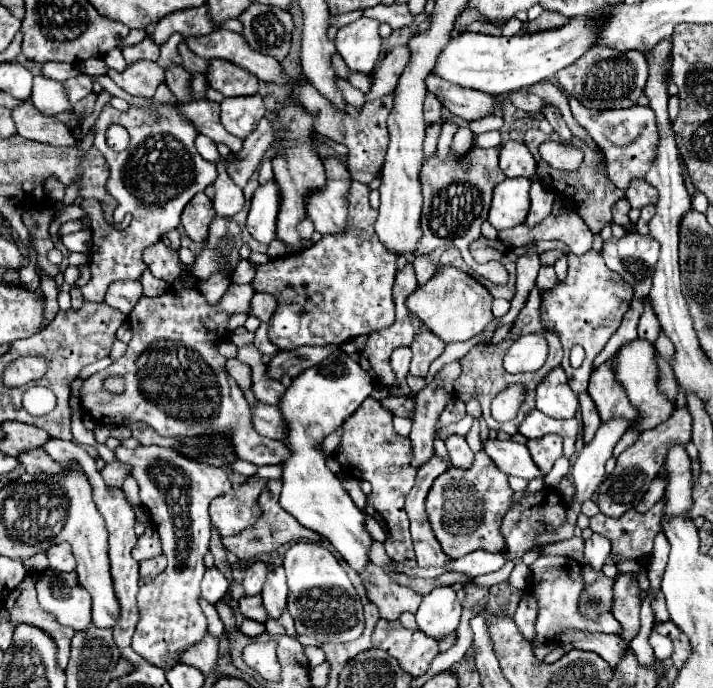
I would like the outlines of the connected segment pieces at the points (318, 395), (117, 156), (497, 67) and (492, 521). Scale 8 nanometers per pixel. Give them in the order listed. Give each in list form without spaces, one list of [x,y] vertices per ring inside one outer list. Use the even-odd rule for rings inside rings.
[[[338,349],[328,355],[320,367],[310,367],[306,373],[296,377],[280,399],[280,409],[288,421],[286,445],[292,451],[290,461],[282,463],[284,485],[280,505],[290,515],[294,515],[300,525],[328,539],[358,575],[362,575],[364,567],[368,565],[368,551],[374,543],[372,535],[366,529],[366,513],[352,503],[350,495],[342,489],[340,479],[326,467],[328,457],[316,447],[324,441],[326,435],[330,435],[350,415],[356,413],[362,401],[370,397],[372,389],[374,381],[370,373],[364,371],[352,355]]]
[[[152,99],[158,115],[154,117],[142,107],[130,105],[128,111],[118,111],[114,107],[104,107],[94,123],[94,147],[102,151],[110,165],[108,193],[126,205],[132,213],[132,223],[122,231],[122,235],[96,235],[90,251],[90,271],[92,279],[80,289],[84,301],[104,303],[106,289],[114,281],[136,281],[144,273],[146,265],[142,261],[144,247],[162,239],[162,233],[180,225],[182,209],[188,201],[212,185],[218,177],[214,163],[202,159],[194,147],[198,135],[196,127],[178,111],[176,103],[160,103]],[[110,125],[124,125],[130,133],[130,145],[124,151],[112,151],[106,145],[106,129]]]
[[[608,7],[594,9],[590,13],[572,17],[566,25],[550,31],[522,33],[514,37],[494,37],[482,33],[462,33],[458,39],[450,39],[446,49],[440,53],[432,73],[462,87],[478,89],[490,95],[524,89],[540,81],[552,79],[560,69],[576,63],[586,51],[598,43],[604,17],[610,13]]]
[[[484,451],[476,453],[470,469],[450,467],[444,471],[434,481],[426,497],[426,513],[442,551],[452,559],[464,557],[478,549],[490,553],[504,551],[506,543],[500,533],[500,523],[512,505],[512,493],[514,491],[508,485],[508,475],[502,473]]]

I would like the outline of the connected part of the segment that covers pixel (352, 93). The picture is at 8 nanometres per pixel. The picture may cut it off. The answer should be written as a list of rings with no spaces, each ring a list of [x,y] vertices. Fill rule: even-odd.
[[[338,79],[338,89],[342,91],[342,95],[344,95],[344,99],[346,99],[346,103],[348,103],[348,105],[352,105],[352,107],[356,107],[356,109],[362,109],[362,105],[366,103],[364,93],[362,93],[362,91],[358,91],[356,87],[352,87],[348,81]]]

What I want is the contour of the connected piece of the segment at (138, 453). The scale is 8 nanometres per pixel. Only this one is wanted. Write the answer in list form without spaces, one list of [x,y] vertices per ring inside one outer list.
[[[138,447],[132,451],[130,449],[116,449],[114,455],[122,463],[132,465],[132,477],[140,485],[142,505],[150,513],[150,521],[156,527],[156,531],[160,533],[162,551],[168,559],[168,567],[164,569],[164,573],[160,573],[150,583],[142,585],[138,591],[140,623],[138,623],[136,633],[132,637],[132,649],[138,655],[142,655],[146,661],[150,661],[162,669],[170,669],[178,663],[178,651],[188,649],[190,645],[194,645],[194,641],[198,641],[198,637],[202,637],[202,633],[206,633],[206,617],[198,605],[198,597],[200,597],[200,581],[202,581],[202,575],[206,571],[202,557],[208,551],[208,541],[210,541],[208,505],[214,497],[222,495],[232,485],[224,473],[224,469],[202,465],[198,461],[190,461],[190,459],[174,453],[172,449],[164,449],[164,447]]]

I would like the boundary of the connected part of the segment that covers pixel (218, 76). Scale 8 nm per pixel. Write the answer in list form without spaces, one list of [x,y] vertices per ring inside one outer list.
[[[212,61],[206,73],[208,85],[220,91],[224,97],[250,97],[258,93],[258,79],[230,61]]]

